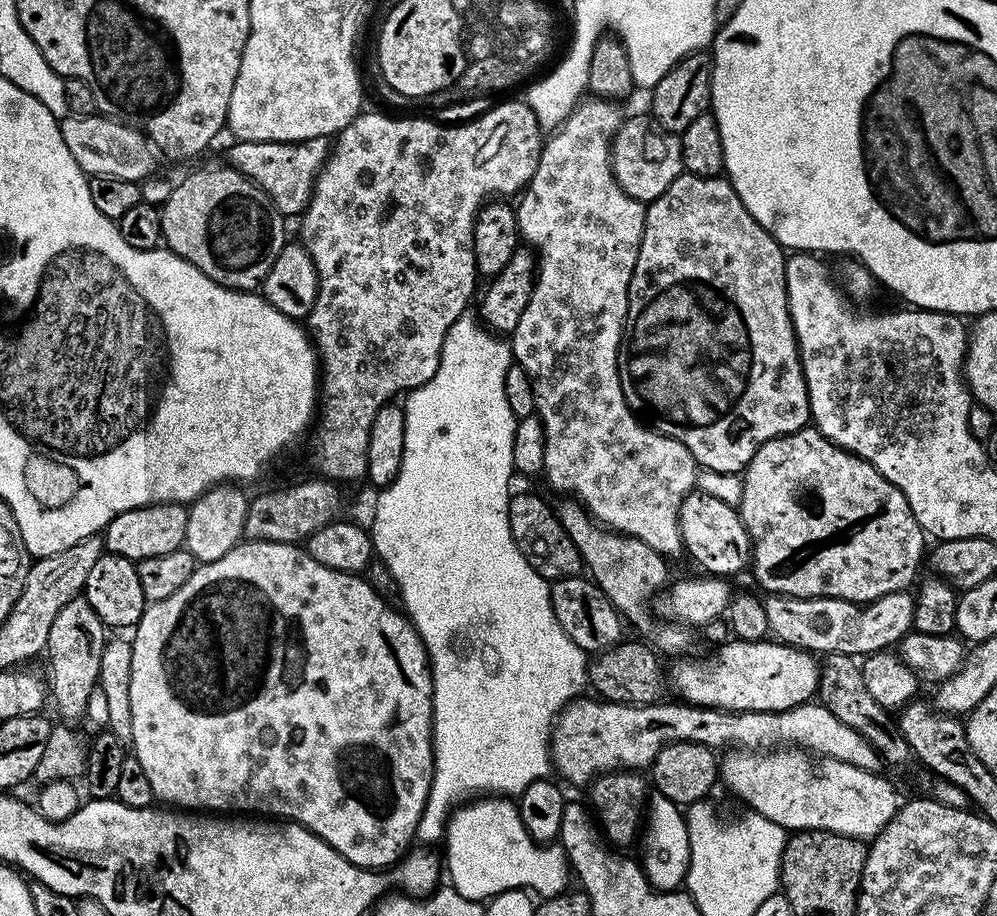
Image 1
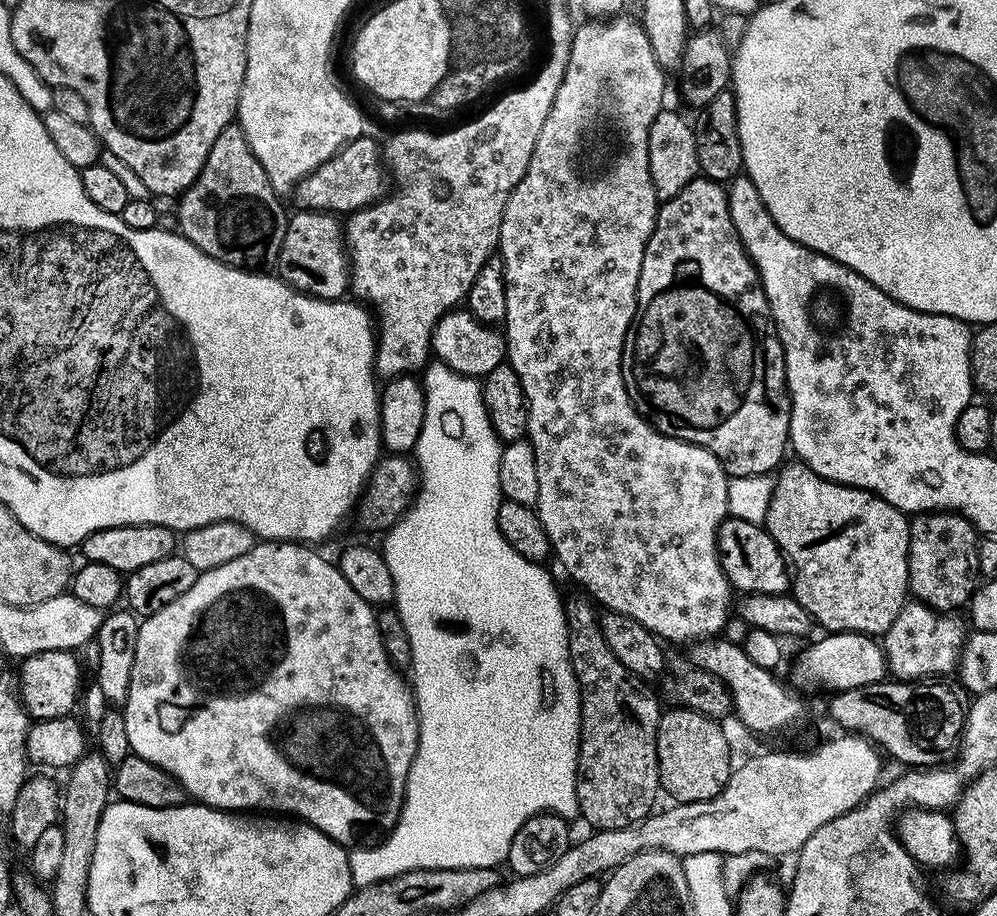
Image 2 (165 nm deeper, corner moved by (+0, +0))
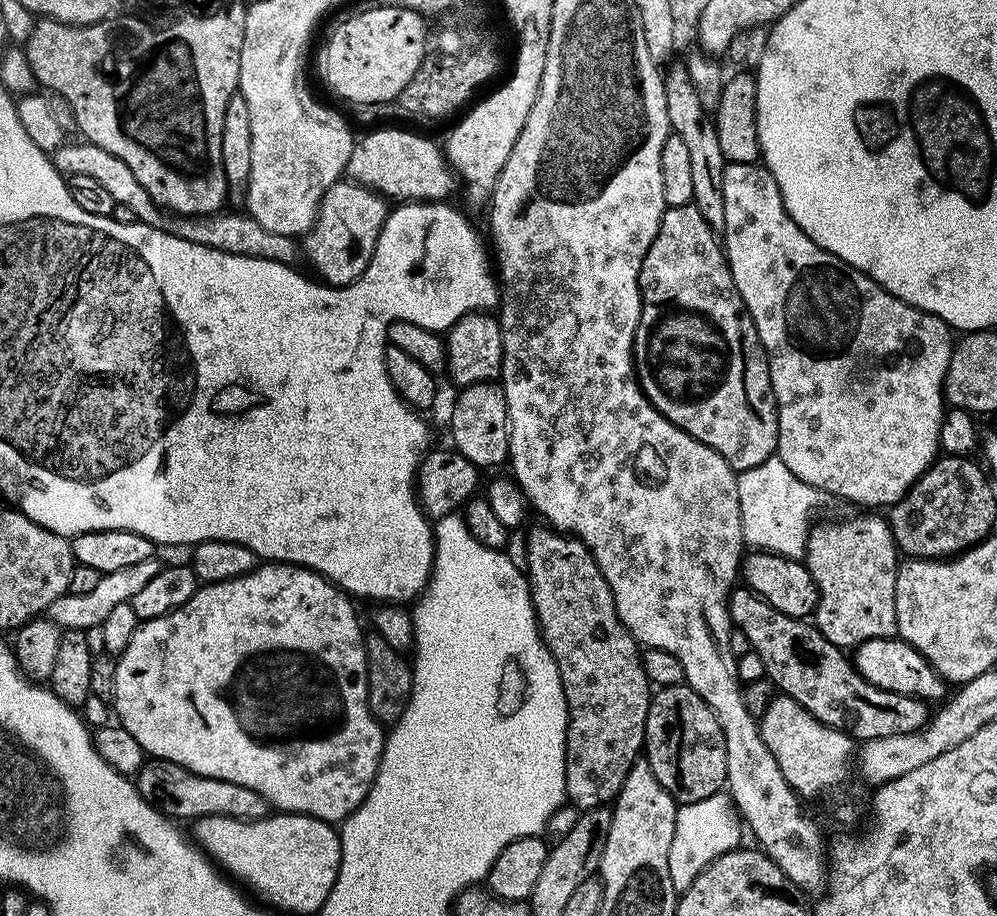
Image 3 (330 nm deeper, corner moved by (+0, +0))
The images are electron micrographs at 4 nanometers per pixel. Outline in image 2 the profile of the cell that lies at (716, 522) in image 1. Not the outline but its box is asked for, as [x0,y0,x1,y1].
[716,518,789,596]

